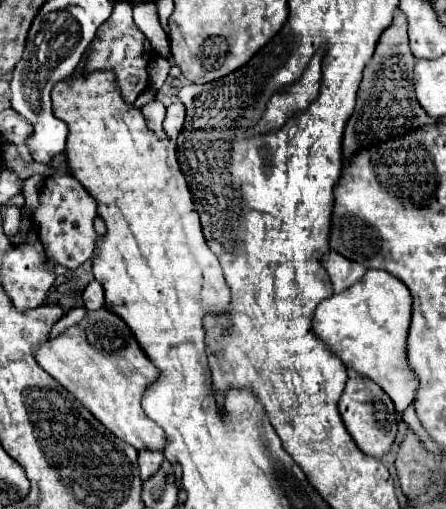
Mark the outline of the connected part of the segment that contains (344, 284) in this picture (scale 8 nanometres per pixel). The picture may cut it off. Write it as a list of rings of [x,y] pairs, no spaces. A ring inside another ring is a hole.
[[[328,252],[320,262],[322,262],[324,270],[328,272],[328,276],[332,280],[332,286],[334,286],[336,294],[344,292],[346,288],[356,284],[366,274],[364,266],[360,266],[358,262],[346,260],[338,252]]]

